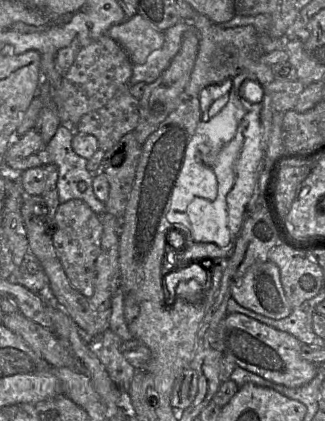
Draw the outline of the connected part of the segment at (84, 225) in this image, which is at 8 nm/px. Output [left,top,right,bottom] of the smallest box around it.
[53,199,102,299]

